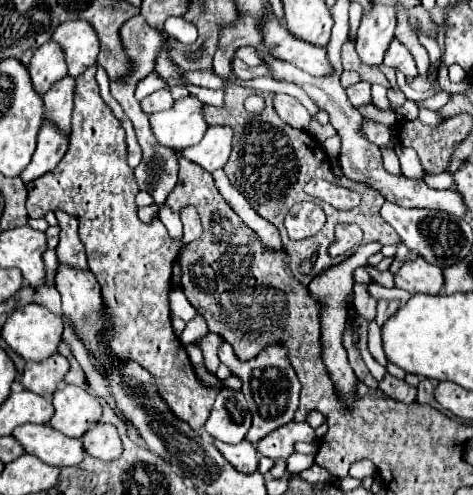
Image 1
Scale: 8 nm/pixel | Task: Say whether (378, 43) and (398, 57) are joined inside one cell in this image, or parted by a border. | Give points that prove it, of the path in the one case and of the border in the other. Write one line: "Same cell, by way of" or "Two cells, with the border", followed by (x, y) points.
Two cells, with the border (383, 66), (384, 55), (386, 54), (386, 51), (388, 50), (390, 43), (395, 38)

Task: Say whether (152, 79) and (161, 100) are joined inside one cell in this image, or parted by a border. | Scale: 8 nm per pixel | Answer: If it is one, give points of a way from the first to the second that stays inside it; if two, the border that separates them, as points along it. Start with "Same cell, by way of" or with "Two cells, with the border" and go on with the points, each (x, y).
Two cells, with the border (140, 102), (142, 102), (146, 97), (148, 97), (148, 95), (151, 95), (152, 93), (159, 91), (160, 89), (167, 88)

